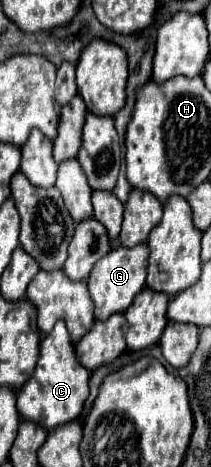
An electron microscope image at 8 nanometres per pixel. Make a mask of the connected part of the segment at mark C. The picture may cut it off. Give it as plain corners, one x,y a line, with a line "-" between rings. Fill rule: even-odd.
57,322
55,328
41,340
39,360
33,376
17,390
17,410
21,418
41,424
45,430
53,430
79,416
89,396
91,372
75,358
75,350
65,328
65,322

